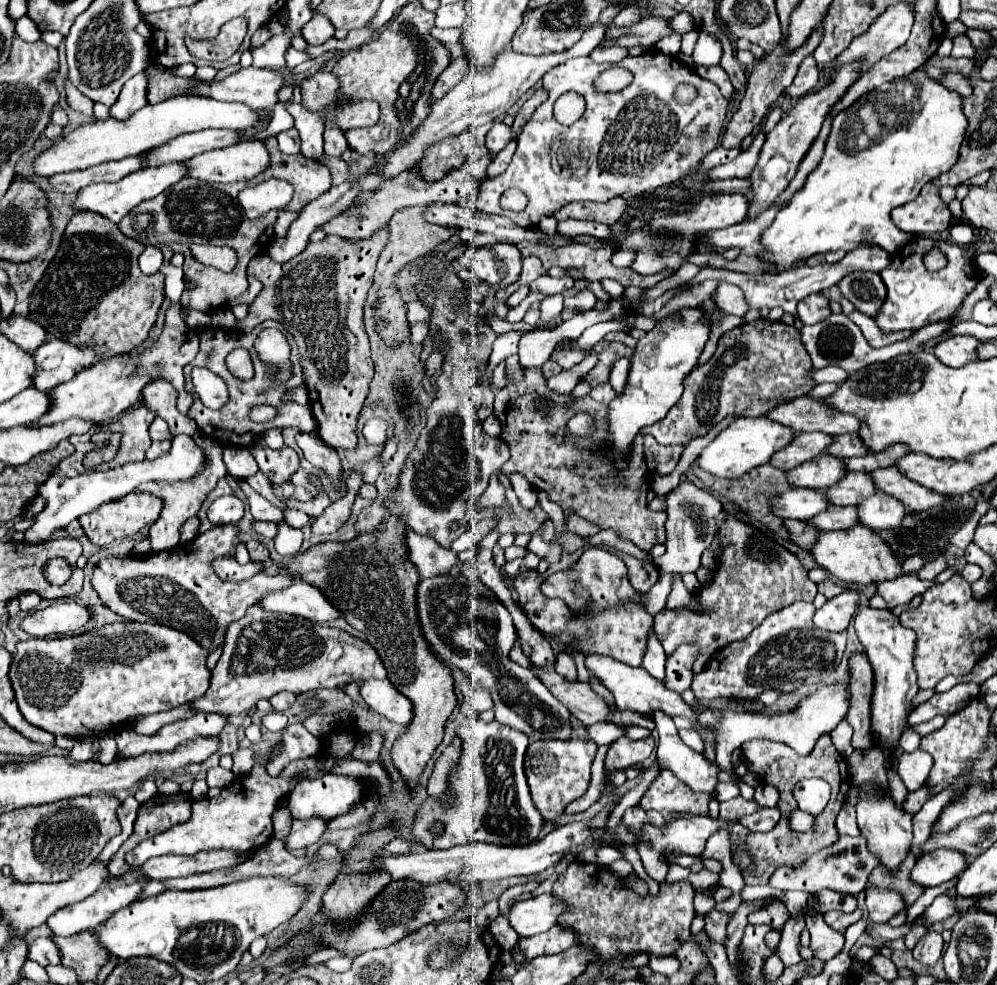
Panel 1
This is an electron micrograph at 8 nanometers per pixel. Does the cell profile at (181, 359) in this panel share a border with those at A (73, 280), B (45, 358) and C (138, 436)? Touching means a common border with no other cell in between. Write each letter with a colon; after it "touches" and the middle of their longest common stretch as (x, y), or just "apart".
A: touches (114, 355)
B: touches (74, 375)
C: touches (132, 407)

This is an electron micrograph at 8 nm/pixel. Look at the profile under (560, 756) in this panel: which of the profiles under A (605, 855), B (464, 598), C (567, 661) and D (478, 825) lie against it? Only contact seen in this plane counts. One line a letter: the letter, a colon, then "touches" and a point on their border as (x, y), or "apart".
A: apart
B: touches (553, 740)
C: apart
D: touches (528, 785)

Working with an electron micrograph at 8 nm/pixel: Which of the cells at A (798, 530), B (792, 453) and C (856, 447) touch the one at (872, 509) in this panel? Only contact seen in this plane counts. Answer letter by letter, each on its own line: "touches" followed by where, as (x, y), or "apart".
A: apart
B: apart
C: apart

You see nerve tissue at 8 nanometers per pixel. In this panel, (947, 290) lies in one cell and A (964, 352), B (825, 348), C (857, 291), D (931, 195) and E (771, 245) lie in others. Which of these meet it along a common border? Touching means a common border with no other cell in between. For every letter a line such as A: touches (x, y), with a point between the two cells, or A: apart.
A: apart
B: touches (926, 325)
C: touches (884, 295)
D: touches (924, 235)
E: touches (902, 245)

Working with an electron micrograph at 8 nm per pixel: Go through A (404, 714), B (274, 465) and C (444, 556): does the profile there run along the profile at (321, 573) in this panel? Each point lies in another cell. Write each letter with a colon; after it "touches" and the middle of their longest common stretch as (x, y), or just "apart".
A: touches (405, 697)
B: apart
C: touches (406, 557)

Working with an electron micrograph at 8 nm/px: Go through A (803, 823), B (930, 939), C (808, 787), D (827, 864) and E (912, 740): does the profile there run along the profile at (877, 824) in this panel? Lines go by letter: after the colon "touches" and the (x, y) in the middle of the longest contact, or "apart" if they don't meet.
A: apart
B: apart
C: apart
D: touches (868, 849)
E: apart

